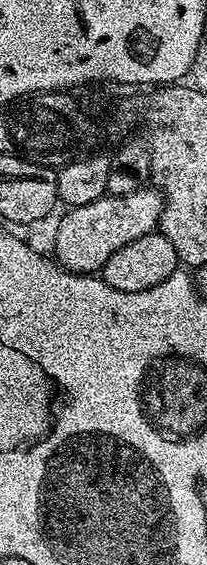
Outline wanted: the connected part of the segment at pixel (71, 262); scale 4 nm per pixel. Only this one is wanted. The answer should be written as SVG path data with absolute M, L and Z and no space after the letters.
M139 187L128 195L107 195L87 205L67 208L54 233L53 256L57 264L69 273L97 274L104 263L124 247L124 243L132 243L132 239L140 239L159 228L163 204L162 194L157 188Z

